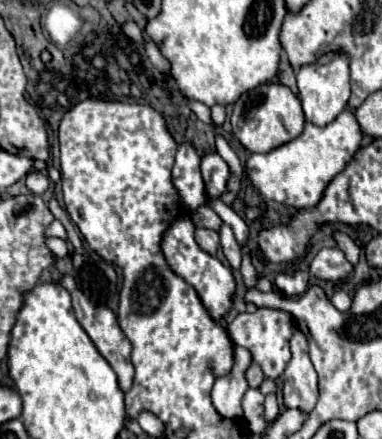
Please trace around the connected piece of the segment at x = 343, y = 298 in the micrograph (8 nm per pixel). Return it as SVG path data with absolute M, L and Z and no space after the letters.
M338 290L338 292L332 296L332 304L334 304L340 312L348 312L350 306L352 306L352 300L350 300L350 296L348 296L346 292Z

